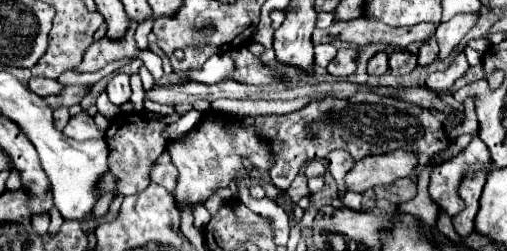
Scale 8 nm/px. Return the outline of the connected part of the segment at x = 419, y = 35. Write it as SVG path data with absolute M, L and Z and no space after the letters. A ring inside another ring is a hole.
M361 16L359 20L351 22L337 22L325 30L315 30L313 32L313 44L389 44L389 46L409 46L411 42L425 42L435 34L437 26L427 26L419 24L413 28L403 28L403 30L391 30L383 22L373 22Z

